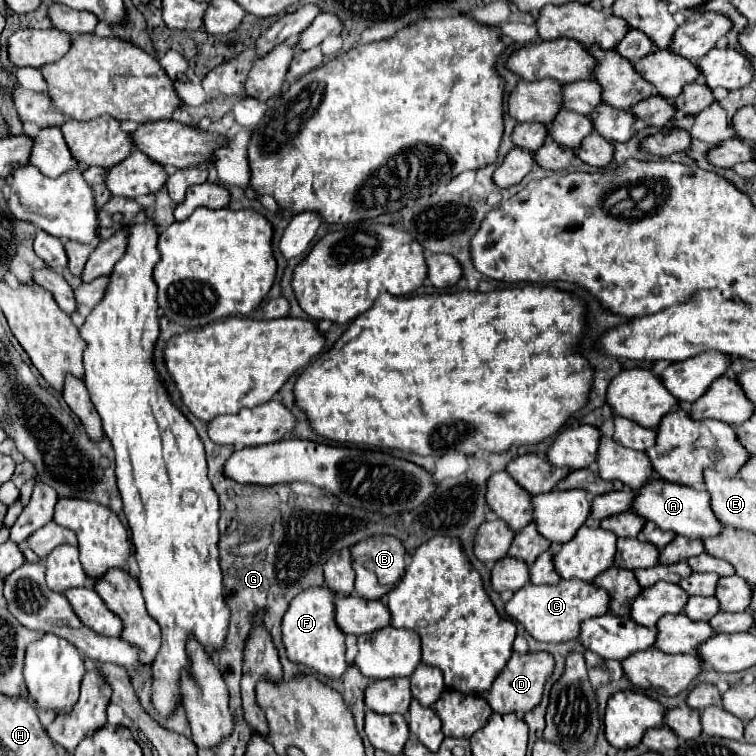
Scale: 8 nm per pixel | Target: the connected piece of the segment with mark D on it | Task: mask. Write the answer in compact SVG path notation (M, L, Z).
M513 652L513 656L509 658L505 668L497 676L497 680L493 682L491 690L485 692L483 696L489 702L489 706L493 708L493 712L499 712L499 714L523 712L525 714L541 702L545 682L553 674L553 666L555 666L555 660L549 652L525 652L525 654Z

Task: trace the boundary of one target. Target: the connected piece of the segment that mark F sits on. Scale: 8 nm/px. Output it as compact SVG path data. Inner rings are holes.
M311 586L299 592L283 616L281 632L289 660L301 662L329 678L339 678L347 670L345 634L335 622L335 592L327 586Z

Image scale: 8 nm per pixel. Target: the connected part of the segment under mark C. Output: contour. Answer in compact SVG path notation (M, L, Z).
M561 580L555 586L537 586L529 582L513 594L513 598L505 604L505 612L513 620L521 622L539 642L569 642L579 638L583 620L609 612L609 592L583 580Z

